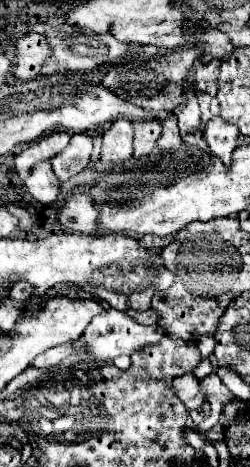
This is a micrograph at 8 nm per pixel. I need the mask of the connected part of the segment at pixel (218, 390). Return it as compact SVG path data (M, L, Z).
M208 375L204 379L200 379L200 389L204 389L204 397L206 401L210 403L210 409L212 409L212 415L208 417L210 419L216 419L224 407L226 401L230 401L234 395L228 391L228 387L218 379L218 375Z

